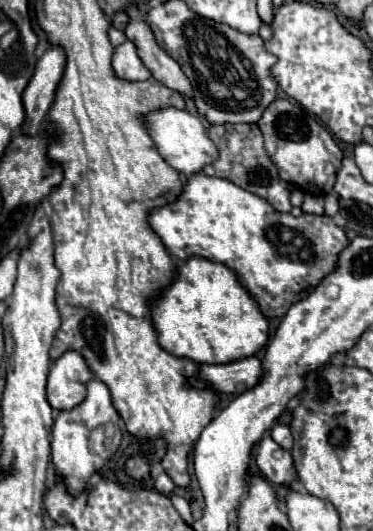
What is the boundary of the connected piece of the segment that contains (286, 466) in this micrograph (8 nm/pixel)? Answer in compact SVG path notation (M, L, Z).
M259 445L255 463L261 475L275 485L291 485L297 479L291 453L279 445Z

